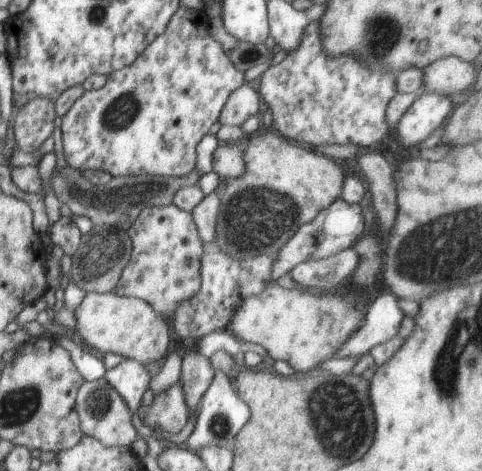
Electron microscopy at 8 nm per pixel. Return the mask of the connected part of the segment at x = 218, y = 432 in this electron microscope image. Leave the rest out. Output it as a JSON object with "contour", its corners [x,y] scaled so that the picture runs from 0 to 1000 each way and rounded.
{"contour":[[[463,790],[444,794],[440,815],[423,832],[417,845],[407,902],[384,936],[384,947],[400,962],[427,947],[469,947],[483,953],[490,924],[512,902],[521,885],[521,866],[506,858],[488,822],[488,809],[479,798]]]}

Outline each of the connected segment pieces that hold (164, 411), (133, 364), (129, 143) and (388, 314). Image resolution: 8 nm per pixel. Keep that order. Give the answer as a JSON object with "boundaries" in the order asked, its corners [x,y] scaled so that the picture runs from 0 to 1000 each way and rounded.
{"boundaries":[[[[378,811],[317,841],[315,858],[303,870],[299,900],[317,913],[369,921],[390,896],[390,858],[380,847]]],[[[259,760],[245,777],[228,781],[216,794],[224,815],[243,828],[270,866],[270,879],[286,875],[295,864],[299,834],[311,824],[313,800],[301,781],[284,764]]],[[[382,15],[361,28],[344,53],[344,64],[332,72],[328,81],[303,106],[290,113],[290,119],[270,136],[259,140],[253,149],[232,153],[222,161],[220,178],[203,191],[189,191],[176,195],[164,210],[160,210],[149,227],[127,251],[129,263],[118,278],[120,308],[124,314],[124,344],[137,346],[143,355],[158,357],[158,361],[207,361],[234,376],[263,376],[263,374],[290,374],[290,372],[324,372],[334,376],[376,376],[390,369],[405,359],[407,352],[407,310],[419,297],[421,289],[440,282],[454,268],[454,251],[461,231],[473,206],[485,191],[506,178],[510,161],[506,151],[490,149],[490,140],[473,117],[473,110],[461,104],[454,89],[434,70],[434,40],[436,34],[423,21],[394,21]]],[[[813,620],[788,624],[768,643],[749,696],[710,730],[710,739],[689,760],[722,760],[763,749],[776,735],[824,713],[834,679],[838,662],[830,656],[822,628]]]]}

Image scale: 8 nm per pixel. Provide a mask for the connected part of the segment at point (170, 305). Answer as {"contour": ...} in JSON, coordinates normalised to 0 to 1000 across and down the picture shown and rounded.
{"contour":[[[365,435],[307,437],[286,452],[286,463],[263,488],[270,510],[274,510],[274,531],[266,561],[255,569],[249,594],[234,614],[234,622],[245,628],[266,633],[288,633],[307,641],[324,667],[336,667],[340,679],[361,679],[369,650],[415,616],[419,546],[423,544],[421,510],[402,476],[396,450],[373,446]]]}

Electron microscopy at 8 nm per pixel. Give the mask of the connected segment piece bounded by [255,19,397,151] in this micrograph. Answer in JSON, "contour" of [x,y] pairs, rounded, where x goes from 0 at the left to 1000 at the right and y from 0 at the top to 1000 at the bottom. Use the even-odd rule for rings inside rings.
{"contour":[[[664,40],[639,51],[614,106],[606,106],[581,136],[564,136],[531,174],[546,223],[564,234],[566,265],[577,282],[602,299],[649,314],[683,306],[739,306],[747,316],[770,318],[805,289],[801,229],[822,195],[820,153],[774,151],[734,115],[680,119],[668,93]]]}

